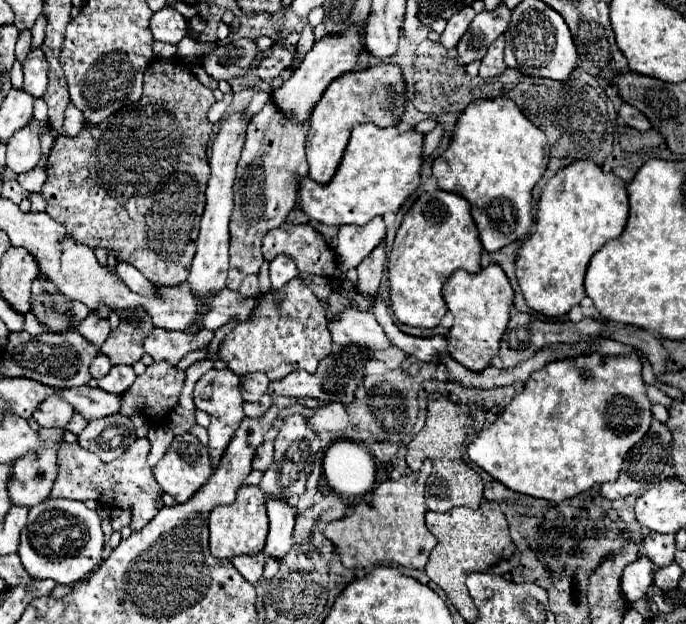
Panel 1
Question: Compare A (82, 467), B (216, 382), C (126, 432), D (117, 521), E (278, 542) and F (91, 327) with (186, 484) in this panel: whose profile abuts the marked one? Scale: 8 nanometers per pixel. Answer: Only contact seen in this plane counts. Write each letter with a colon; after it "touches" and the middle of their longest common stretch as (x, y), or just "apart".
A: touches (156, 480)
B: touches (209, 456)
C: apart
D: apart
E: apart
F: apart

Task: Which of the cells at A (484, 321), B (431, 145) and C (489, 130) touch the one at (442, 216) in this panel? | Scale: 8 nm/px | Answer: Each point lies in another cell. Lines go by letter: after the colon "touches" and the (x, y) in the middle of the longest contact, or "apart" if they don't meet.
A: touches (451, 276)
B: apart
C: touches (470, 213)

